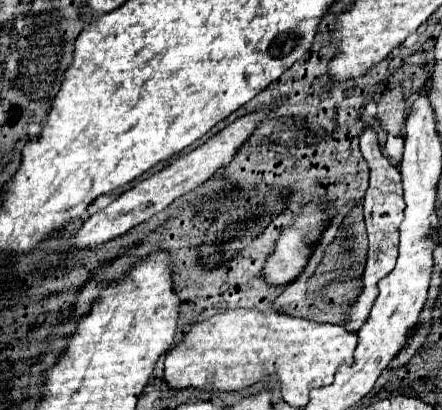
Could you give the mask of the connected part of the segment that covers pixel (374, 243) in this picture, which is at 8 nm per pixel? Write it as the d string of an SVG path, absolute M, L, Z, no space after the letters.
M367 127L361 133L361 153L369 165L369 171L371 171L369 189L365 193L365 203L363 203L365 205L365 223L367 223L367 233L369 233L369 257L367 257L365 275L363 275L363 293L355 301L351 315L347 317L347 325L345 325L349 331L355 331L355 333L359 331L359 327L363 325L363 319L367 319L367 315L371 311L371 303L375 301L375 295L377 295L375 283L395 267L397 243L399 243L399 225L403 221L403 211L405 211L401 175L399 175L397 167L391 165L391 161L387 157L383 157L379 143L377 143L377 137L375 137L371 127Z

